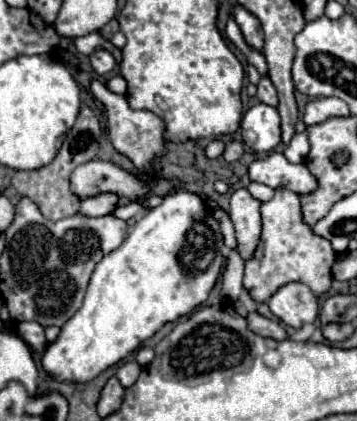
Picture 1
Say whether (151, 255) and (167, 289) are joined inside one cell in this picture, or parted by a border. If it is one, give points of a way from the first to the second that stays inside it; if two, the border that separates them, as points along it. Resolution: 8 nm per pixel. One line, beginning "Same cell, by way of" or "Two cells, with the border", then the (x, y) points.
Same cell, by way of (153, 273)

